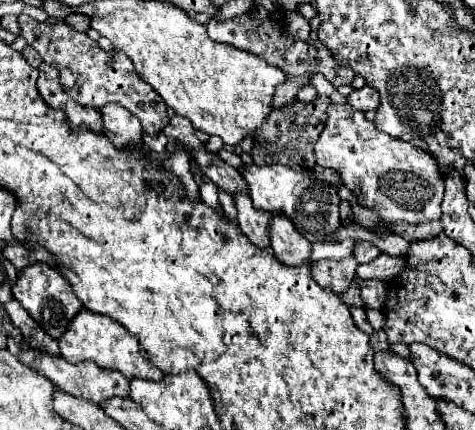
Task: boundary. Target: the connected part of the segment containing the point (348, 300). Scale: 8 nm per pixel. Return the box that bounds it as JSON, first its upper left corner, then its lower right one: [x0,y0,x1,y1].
[341,282,365,308]

